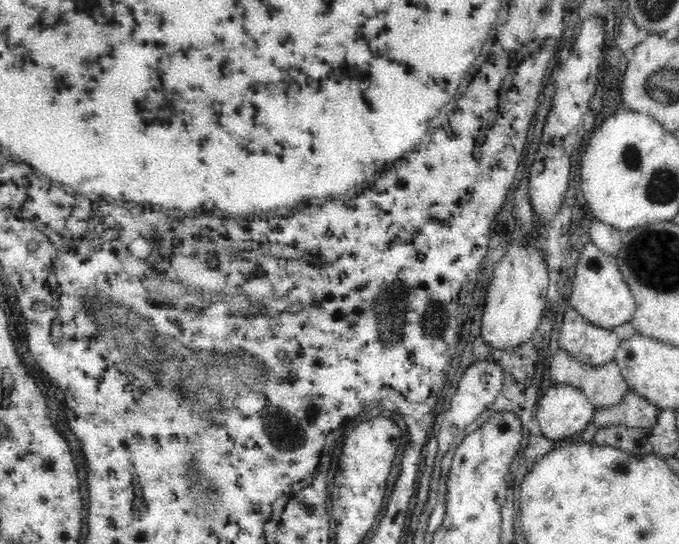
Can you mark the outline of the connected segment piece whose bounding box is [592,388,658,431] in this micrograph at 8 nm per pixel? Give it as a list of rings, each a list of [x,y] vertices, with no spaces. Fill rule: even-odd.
[[[628,388],[620,402],[615,406],[595,409],[592,423],[597,428],[606,428],[612,424],[624,424],[624,426],[636,426],[636,428],[650,428],[656,424],[656,407],[646,398],[640,396],[635,390]]]

